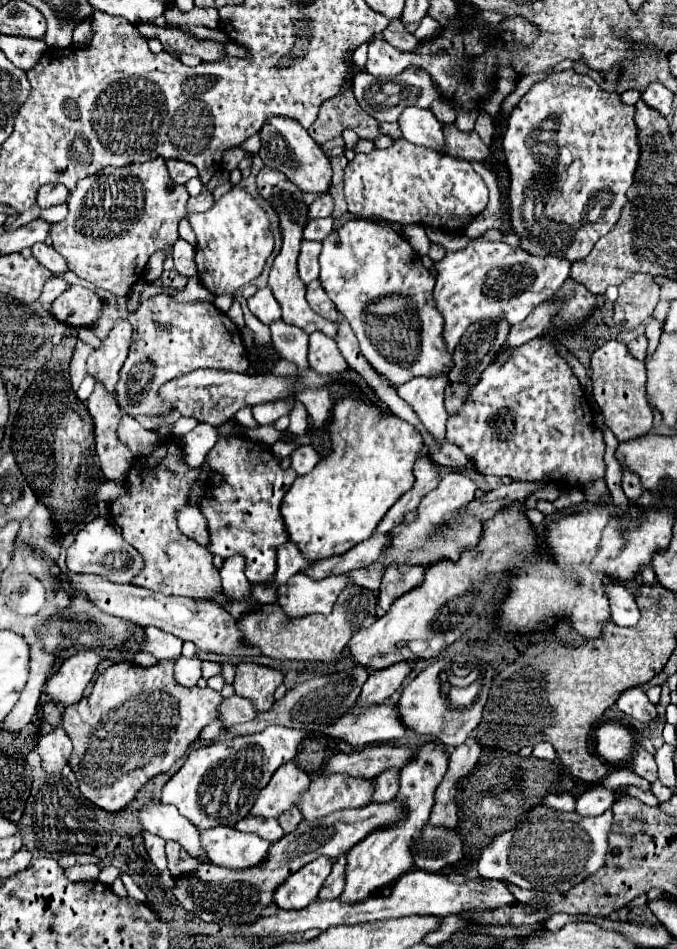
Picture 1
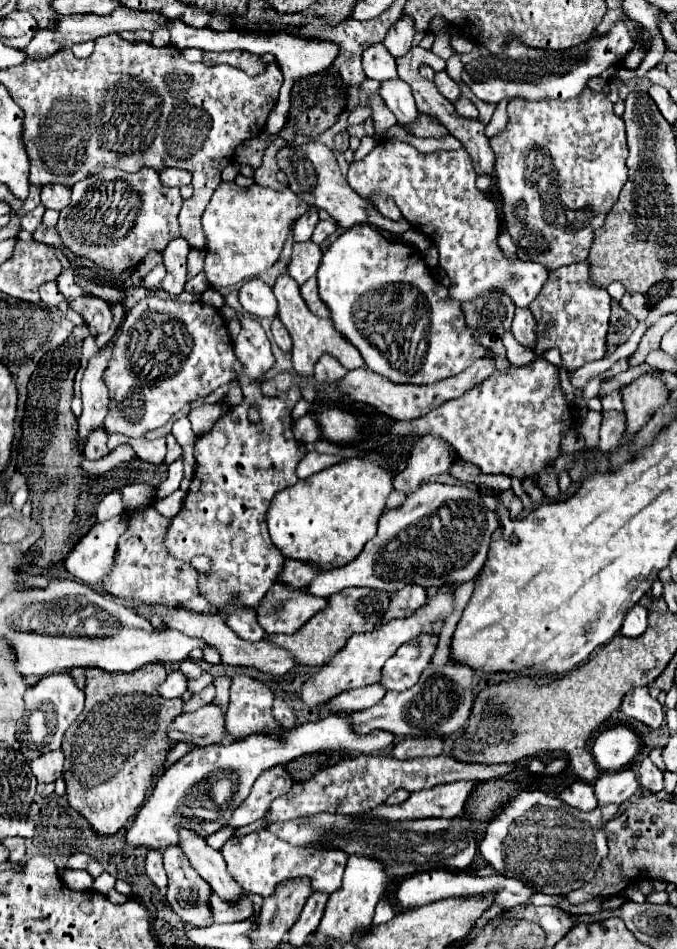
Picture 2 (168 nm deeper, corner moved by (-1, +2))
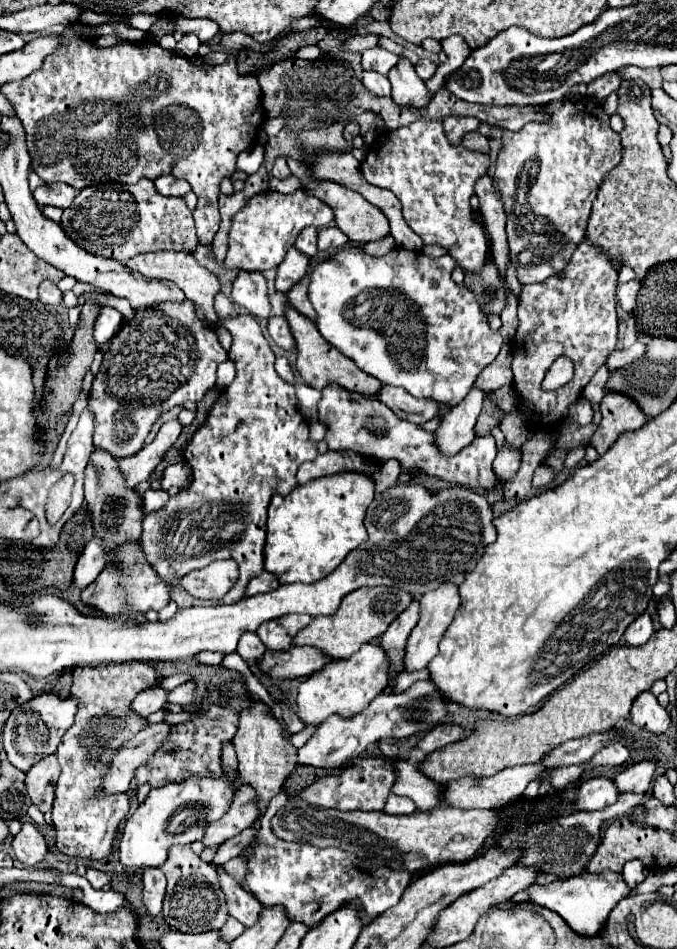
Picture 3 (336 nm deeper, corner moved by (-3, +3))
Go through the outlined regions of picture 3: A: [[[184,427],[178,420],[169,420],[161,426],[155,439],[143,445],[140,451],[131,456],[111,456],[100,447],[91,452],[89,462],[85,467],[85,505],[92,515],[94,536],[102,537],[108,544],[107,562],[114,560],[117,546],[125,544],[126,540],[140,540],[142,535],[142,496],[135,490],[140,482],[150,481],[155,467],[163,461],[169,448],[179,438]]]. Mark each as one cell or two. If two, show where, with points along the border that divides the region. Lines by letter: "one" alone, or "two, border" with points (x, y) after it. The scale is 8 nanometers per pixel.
A: two, border (114, 456), (123, 483), (133, 489)

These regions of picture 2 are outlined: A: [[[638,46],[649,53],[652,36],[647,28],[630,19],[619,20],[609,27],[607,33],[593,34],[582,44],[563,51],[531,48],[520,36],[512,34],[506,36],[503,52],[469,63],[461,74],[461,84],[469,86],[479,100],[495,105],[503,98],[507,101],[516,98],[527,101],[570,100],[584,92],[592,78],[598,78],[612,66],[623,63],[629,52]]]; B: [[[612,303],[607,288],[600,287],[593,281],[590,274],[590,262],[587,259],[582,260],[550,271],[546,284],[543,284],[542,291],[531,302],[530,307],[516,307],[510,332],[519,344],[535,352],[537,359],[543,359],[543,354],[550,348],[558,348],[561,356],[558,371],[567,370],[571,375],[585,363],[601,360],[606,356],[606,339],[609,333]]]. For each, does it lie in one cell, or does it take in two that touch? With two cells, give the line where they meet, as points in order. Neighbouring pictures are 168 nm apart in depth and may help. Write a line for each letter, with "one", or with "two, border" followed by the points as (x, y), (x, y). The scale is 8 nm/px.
A: one
B: two, border (528, 308), (534, 317), (536, 330), (533, 350)

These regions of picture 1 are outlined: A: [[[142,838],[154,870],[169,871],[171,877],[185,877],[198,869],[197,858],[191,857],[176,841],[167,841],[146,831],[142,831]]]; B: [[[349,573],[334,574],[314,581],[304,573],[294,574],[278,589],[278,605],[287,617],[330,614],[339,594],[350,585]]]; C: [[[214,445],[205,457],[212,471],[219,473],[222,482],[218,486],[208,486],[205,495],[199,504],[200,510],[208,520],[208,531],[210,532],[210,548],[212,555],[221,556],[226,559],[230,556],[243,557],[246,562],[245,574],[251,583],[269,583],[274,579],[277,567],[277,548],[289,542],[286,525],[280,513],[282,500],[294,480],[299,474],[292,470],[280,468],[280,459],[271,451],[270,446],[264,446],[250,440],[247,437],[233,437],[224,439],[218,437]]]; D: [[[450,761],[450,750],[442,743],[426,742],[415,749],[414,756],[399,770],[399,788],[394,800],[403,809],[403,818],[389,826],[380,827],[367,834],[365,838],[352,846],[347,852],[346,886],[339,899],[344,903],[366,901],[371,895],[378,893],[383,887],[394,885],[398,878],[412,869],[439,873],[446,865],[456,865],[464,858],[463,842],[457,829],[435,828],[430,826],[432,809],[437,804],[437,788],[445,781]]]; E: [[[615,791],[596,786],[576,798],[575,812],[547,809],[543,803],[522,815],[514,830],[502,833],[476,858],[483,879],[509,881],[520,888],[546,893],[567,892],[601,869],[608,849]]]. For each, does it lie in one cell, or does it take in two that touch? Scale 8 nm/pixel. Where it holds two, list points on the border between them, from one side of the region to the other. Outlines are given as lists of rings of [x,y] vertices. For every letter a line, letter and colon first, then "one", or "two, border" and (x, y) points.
A: two, border (167, 841), (164, 847), (167, 870)
B: one
C: one
D: two, border (428, 825), (422, 831), (421, 838), (412, 847), (414, 867)
E: two, border (610, 809), (605, 809), (598, 815), (590, 817), (581, 817), (574, 813)

